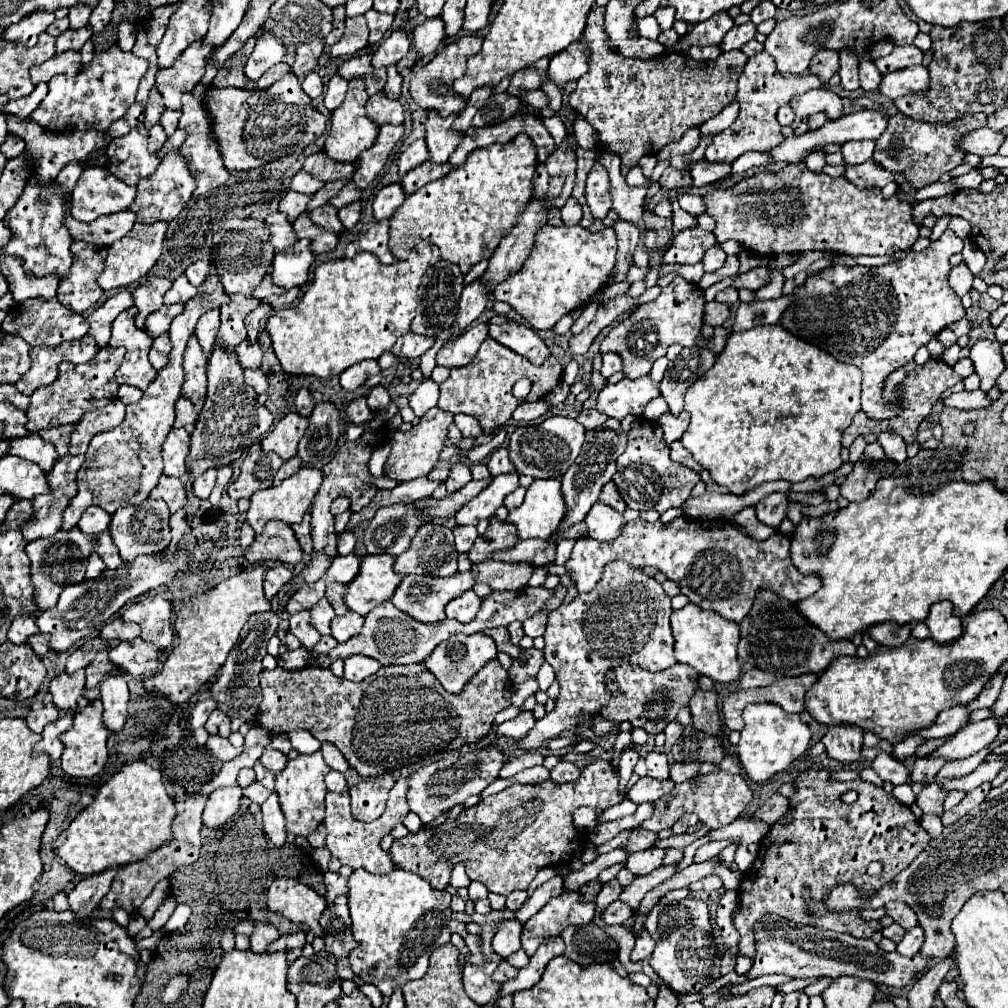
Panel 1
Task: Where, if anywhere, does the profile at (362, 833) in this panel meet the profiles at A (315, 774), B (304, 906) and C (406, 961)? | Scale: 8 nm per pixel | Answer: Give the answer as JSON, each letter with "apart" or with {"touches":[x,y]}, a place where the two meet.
{"A":{"touches":[324,807]},"B":"apart","C":{"touches":[373,872]}}

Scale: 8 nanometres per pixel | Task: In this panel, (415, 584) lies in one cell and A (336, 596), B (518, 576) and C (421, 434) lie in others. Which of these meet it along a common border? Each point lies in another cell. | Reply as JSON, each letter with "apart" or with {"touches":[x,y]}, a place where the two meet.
{"A":"apart","B":{"touches":[472,576]},"C":"apart"}

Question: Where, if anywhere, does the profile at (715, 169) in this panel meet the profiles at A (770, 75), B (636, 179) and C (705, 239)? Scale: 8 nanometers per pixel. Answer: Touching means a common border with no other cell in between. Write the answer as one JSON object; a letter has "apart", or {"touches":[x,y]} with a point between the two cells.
{"A":{"touches":[716,161]},"B":"apart","C":"apart"}

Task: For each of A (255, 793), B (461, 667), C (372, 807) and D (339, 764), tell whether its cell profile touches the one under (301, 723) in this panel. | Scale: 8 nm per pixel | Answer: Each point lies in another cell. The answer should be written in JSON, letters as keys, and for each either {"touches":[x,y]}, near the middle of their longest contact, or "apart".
{"A":"apart","B":{"touches":[463,686]},"C":{"touches":[379,776]},"D":{"touches":[339,751]}}

